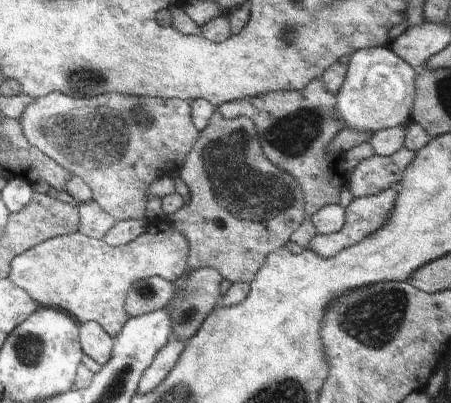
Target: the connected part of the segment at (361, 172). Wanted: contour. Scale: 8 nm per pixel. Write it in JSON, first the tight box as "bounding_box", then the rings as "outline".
{"bounding_box":[348,147,416,197],"outline":[[[402,147],[393,155],[379,157],[375,154],[372,158],[360,161],[348,176],[350,192],[354,197],[367,197],[398,184],[416,153]]]}

